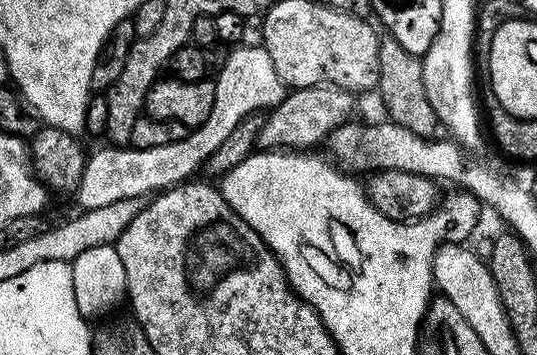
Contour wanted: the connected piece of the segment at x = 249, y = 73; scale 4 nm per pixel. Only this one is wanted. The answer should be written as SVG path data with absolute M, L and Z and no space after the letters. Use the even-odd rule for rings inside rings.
M234 46L226 54L225 64L218 70L213 83L211 113L207 121L203 121L203 125L190 130L186 139L175 141L175 145L159 145L159 149L105 145L102 151L97 151L94 155L92 152L86 158L81 186L75 192L75 198L82 203L80 206L88 209L111 205L112 202L123 201L125 198L149 197L186 182L190 177L196 176L193 175L196 171L200 172L204 168L205 160L216 153L219 145L223 145L224 139L242 119L272 109L283 102L287 88L279 73L275 73L275 65L264 46L245 46Z

